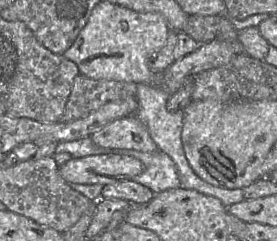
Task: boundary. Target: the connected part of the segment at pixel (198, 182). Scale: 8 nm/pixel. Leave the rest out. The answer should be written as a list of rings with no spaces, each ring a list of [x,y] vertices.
[[[137,84],[137,101],[138,110],[136,116],[145,124],[152,140],[156,143],[159,150],[165,152],[175,163],[180,179],[180,187],[185,189],[196,190],[200,193],[210,195],[218,198],[225,205],[229,207],[233,204],[239,203],[245,199],[243,189],[226,189],[213,186],[203,179],[201,179],[190,166],[182,144],[182,129],[183,117],[182,110],[170,112],[166,108],[167,100],[171,94],[165,88],[160,86],[153,86],[150,84]]]

